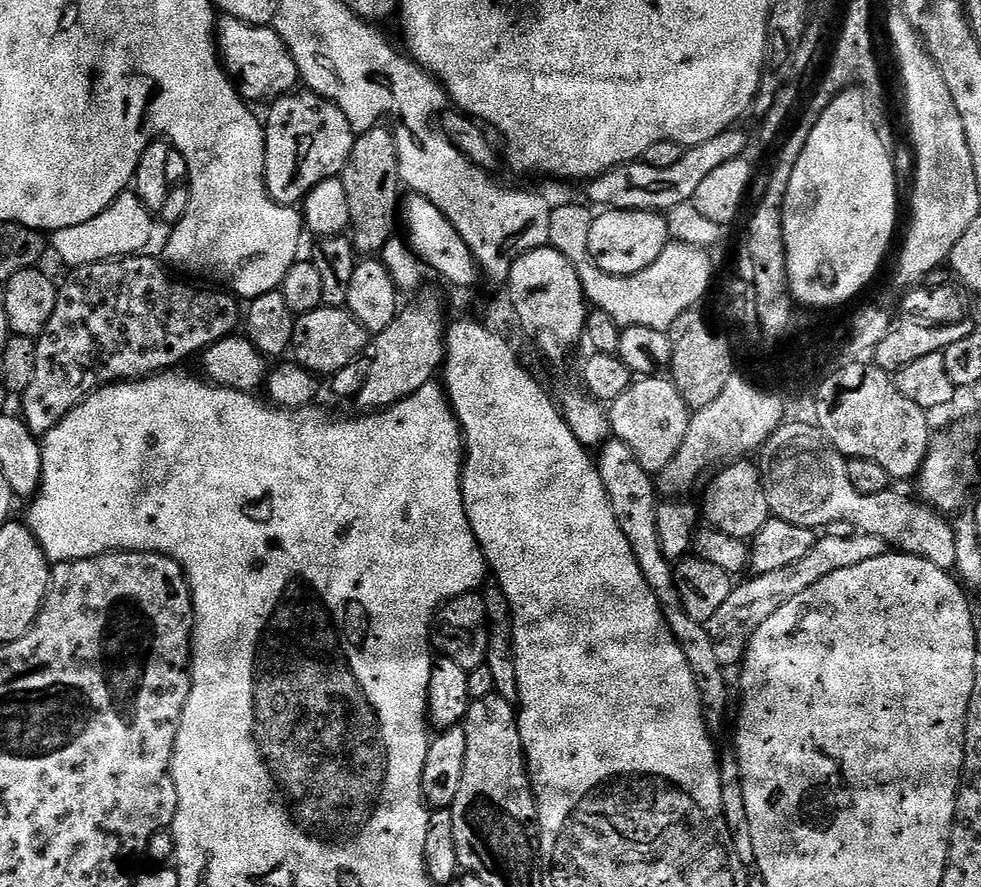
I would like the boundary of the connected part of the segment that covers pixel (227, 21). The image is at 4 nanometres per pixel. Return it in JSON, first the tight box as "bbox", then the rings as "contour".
{"bbox":[215,15,300,102],"contour":[[[221,15],[216,21],[215,38],[224,70],[235,84],[245,102],[271,102],[297,91],[300,71],[275,27],[266,24],[247,24],[233,16]]]}

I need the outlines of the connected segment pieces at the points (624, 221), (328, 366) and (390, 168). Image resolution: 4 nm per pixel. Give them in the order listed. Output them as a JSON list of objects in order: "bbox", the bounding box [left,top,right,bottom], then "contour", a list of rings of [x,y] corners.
[{"bbox":[588,210,670,274],"contour":[[[604,210],[600,214],[590,226],[588,249],[593,262],[606,270],[606,274],[638,274],[646,270],[646,266],[650,266],[650,262],[654,262],[654,258],[658,258],[658,254],[662,254],[662,250],[670,242],[668,221],[659,211]]]},{"bbox":[290,306,370,378],"contour":[[[321,306],[296,316],[290,352],[295,363],[301,364],[308,372],[315,372],[320,378],[331,378],[338,370],[342,370],[342,366],[350,366],[350,362],[361,359],[369,344],[370,334],[352,317],[347,307]]]},{"bbox":[340,126,400,255],"contour":[[[377,126],[359,133],[351,148],[347,166],[340,175],[347,194],[350,239],[359,255],[375,255],[383,251],[389,240],[393,239],[394,222],[396,220],[397,223],[400,206],[399,177],[397,144],[393,131]]]}]

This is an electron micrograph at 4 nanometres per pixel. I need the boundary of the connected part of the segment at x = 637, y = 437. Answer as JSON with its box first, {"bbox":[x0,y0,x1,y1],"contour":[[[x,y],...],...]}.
{"bbox":[607,376,692,474],"contour":[[[660,376],[637,379],[625,392],[618,394],[616,400],[611,401],[607,414],[612,427],[612,436],[626,442],[626,446],[630,446],[630,450],[634,450],[634,458],[638,458],[638,466],[642,466],[642,470],[646,470],[649,474],[663,473],[664,468],[670,466],[670,462],[676,457],[686,438],[686,430],[692,421],[692,412],[676,385],[672,383],[671,379]]]}

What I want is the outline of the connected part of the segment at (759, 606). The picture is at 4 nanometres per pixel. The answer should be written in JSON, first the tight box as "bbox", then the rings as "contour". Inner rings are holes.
{"bbox":[706,534,889,670],"contour":[[[857,534],[850,538],[834,538],[833,536],[821,535],[810,546],[806,558],[798,558],[798,562],[790,562],[790,566],[782,566],[782,570],[774,570],[771,574],[749,575],[745,584],[737,583],[732,589],[730,598],[722,602],[718,614],[706,621],[706,627],[710,634],[710,642],[714,642],[714,651],[718,662],[725,670],[732,670],[743,661],[748,644],[752,635],[774,614],[774,610],[782,610],[790,598],[802,594],[814,582],[822,582],[834,570],[850,570],[850,566],[859,566],[862,562],[870,562],[870,558],[878,558],[889,551],[889,544],[882,538]],[[736,664],[736,665],[735,665]]]}

